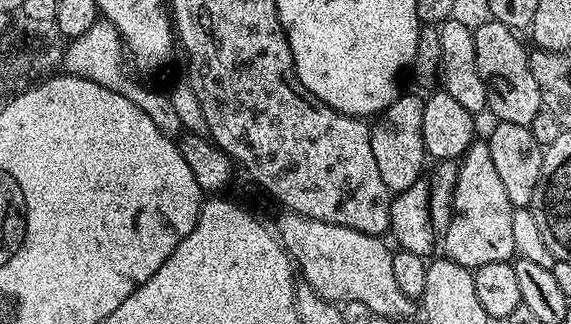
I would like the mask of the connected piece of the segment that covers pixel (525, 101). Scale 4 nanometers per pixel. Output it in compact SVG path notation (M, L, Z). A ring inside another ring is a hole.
M491 18L485 21L485 24L475 25L472 37L474 58L478 58L478 74L482 74L482 82L486 82L487 111L493 112L499 122L530 126L534 122L534 114L542 110L542 94L538 90L534 70L530 70L529 49L525 41L513 37L510 26Z

